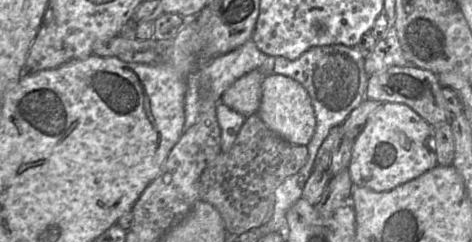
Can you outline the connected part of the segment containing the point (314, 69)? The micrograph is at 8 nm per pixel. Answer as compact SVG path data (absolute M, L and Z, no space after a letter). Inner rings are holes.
M342 44L316 46L295 60L276 57L273 73L290 77L299 82L311 97L315 116L315 133L307 145L308 159L306 164L294 176L307 166L314 167L314 161L320 146L328 136L330 130L341 125L349 114L366 99L369 75L365 71L365 58L357 47Z

